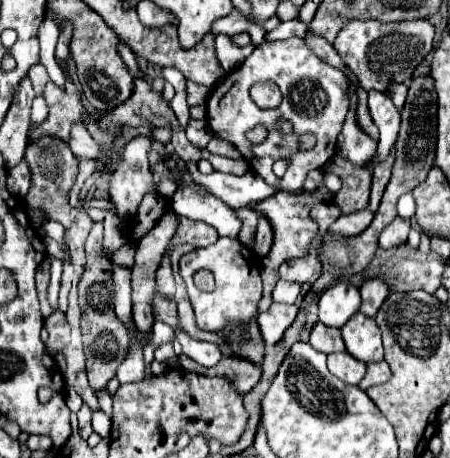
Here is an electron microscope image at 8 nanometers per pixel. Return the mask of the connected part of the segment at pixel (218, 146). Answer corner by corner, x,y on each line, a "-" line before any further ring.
213,138
213,152
211,154
219,154
219,156
227,156
227,158
241,158
241,152
235,150
235,146
231,146
229,142
223,142
219,138

